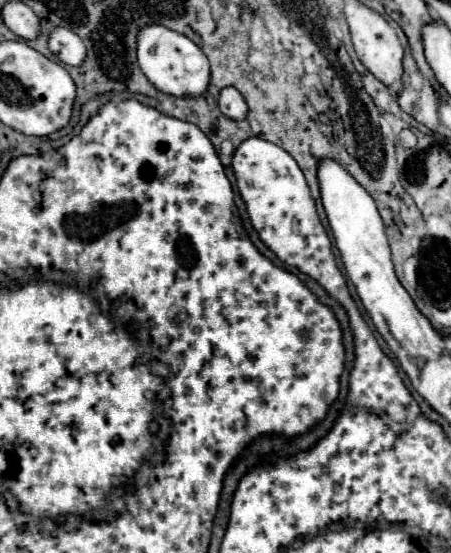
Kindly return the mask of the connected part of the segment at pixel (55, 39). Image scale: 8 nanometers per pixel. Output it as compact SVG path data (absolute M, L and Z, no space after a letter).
M55 27L47 43L49 51L57 55L65 65L81 65L85 59L85 45L73 31L65 27Z

